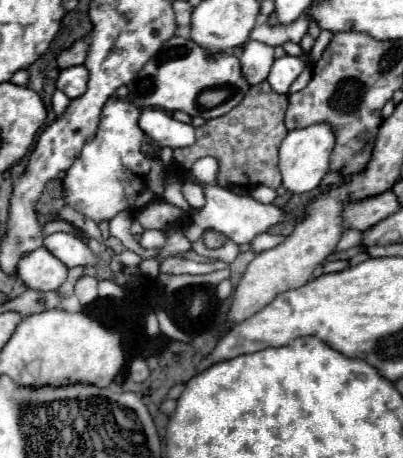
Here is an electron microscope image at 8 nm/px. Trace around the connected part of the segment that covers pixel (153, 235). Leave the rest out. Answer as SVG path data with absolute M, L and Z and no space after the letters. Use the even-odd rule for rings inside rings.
M146 230L140 236L140 246L142 248L162 248L164 240L166 240L164 232L160 232L160 230Z

